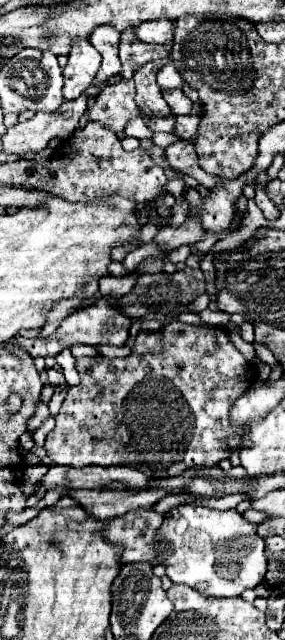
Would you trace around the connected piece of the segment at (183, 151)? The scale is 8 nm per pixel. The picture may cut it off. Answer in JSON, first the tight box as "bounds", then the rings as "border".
{"bounds":[166,141,222,189],"border":[[[178,141],[178,143],[172,143],[166,147],[166,157],[168,157],[168,163],[174,171],[182,173],[182,175],[190,175],[194,177],[200,185],[204,185],[206,189],[214,189],[216,185],[222,183],[220,177],[214,177],[214,175],[208,175],[206,171],[202,171],[196,163],[196,155],[194,155],[194,147],[190,141]]]}

